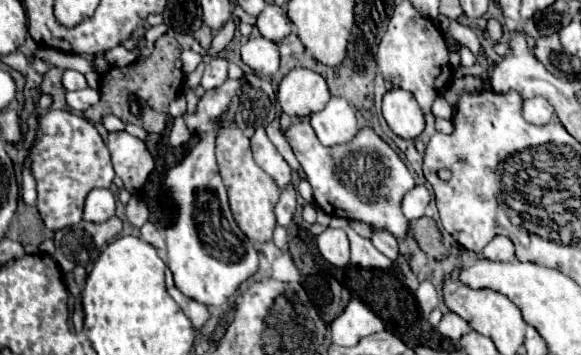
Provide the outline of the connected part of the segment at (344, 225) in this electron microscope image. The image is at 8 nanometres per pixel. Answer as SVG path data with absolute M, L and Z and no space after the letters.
M332 217L330 227L338 227L344 229L350 241L350 251L352 251L352 265L358 265L362 269L388 269L392 265L392 261L388 261L388 257L384 257L370 239L360 237L350 225L348 219L340 219L340 217Z

